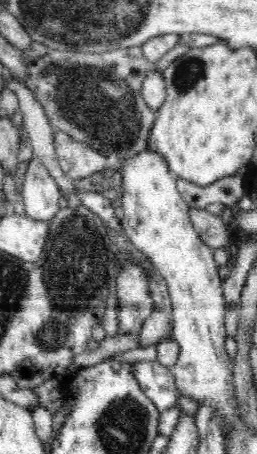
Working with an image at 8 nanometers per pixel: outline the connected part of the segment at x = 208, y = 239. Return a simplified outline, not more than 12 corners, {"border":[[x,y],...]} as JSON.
{"border":[[190,208],[189,217],[210,248],[229,246],[222,216],[204,208]]}

